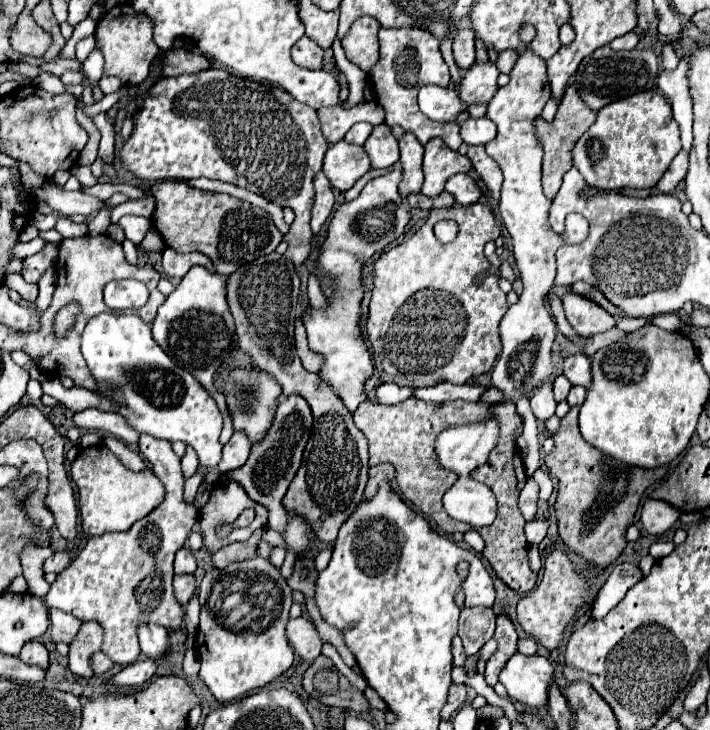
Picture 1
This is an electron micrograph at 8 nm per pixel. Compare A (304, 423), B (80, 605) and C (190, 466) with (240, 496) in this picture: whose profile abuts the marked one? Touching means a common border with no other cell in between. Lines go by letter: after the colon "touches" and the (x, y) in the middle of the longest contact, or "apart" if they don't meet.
A: touches (253, 499)
B: touches (197, 518)
C: apart

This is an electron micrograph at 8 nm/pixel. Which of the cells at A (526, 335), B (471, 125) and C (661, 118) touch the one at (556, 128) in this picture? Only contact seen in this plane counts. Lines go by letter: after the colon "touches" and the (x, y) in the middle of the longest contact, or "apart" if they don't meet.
A: touches (541, 160)
B: apart
C: touches (578, 137)

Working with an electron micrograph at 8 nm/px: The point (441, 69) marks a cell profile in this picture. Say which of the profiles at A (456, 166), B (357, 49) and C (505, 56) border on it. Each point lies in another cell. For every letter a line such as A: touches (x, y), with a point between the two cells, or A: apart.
A: touches (443, 141)
B: touches (379, 51)
C: apart

